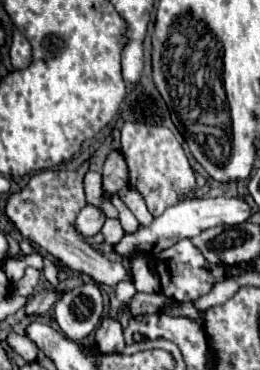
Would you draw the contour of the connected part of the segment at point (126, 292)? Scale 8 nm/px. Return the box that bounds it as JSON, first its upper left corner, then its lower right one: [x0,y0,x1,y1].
[116,282,136,304]

